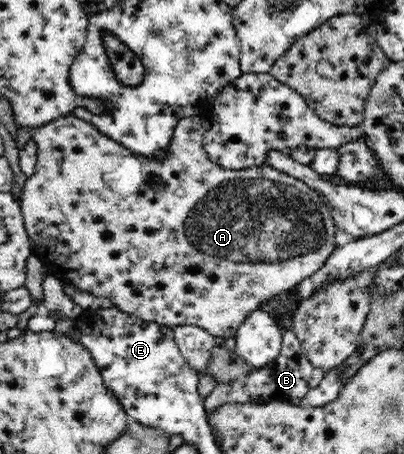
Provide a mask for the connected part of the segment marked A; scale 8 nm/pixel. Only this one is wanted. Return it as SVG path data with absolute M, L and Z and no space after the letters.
M72 113L33 128L31 134L31 139L38 148L36 164L21 190L19 203L26 232L33 244L33 255L43 264L48 274L56 277L63 284L71 283L94 296L108 298L114 307L128 316L167 327L199 326L212 336L220 336L224 339L235 338L238 327L253 310L260 308L261 304L269 298L294 289L297 284L313 276L324 266L328 256L337 247L334 242L336 227L332 210L330 211L326 206L324 198L317 190L270 165L234 170L222 168L208 159L203 146L205 130L202 125L202 115L180 119L174 127L170 146L156 158L133 154L122 144L117 144L108 136L102 135L102 132L98 131L92 123Z

